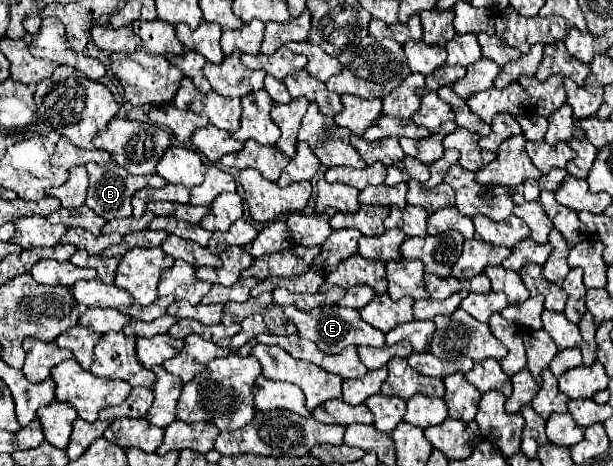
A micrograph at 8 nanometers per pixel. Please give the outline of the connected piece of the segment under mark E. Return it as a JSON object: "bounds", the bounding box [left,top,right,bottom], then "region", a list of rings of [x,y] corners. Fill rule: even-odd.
{"bounds":[285,305,385,353],"region":[[[327,305],[311,311],[299,311],[297,307],[285,307],[285,315],[295,323],[299,329],[299,335],[317,343],[323,353],[341,353],[347,345],[371,345],[381,347],[385,345],[385,333],[371,327],[359,317],[359,311],[355,309],[343,309],[339,305]]]}

